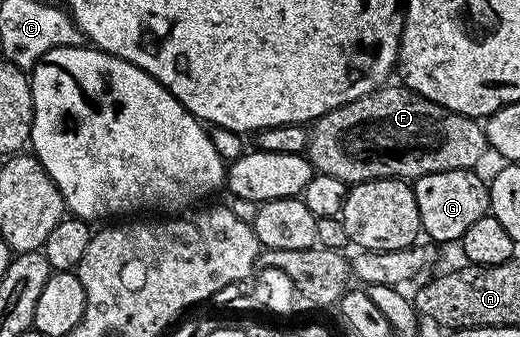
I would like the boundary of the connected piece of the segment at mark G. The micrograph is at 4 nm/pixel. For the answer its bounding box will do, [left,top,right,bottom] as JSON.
[412,169,490,244]

